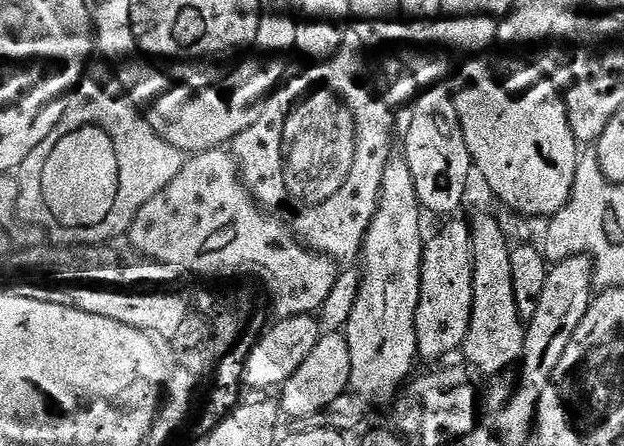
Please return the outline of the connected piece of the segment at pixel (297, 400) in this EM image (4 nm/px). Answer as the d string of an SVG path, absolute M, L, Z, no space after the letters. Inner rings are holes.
M326 332L319 338L316 348L308 352L308 360L292 372L292 376L280 387L280 410L286 418L309 420L316 412L328 408L336 396L347 393L350 385L352 360L348 356L348 344L345 333Z

